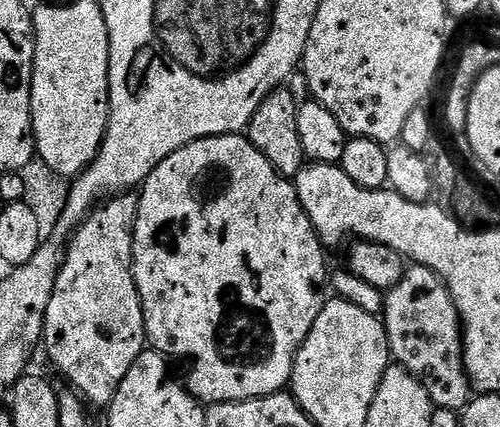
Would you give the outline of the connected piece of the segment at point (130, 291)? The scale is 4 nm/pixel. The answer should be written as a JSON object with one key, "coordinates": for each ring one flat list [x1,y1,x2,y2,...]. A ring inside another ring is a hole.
{"coordinates":[[130,191,110,196,82,221,76,233,69,238,65,262,55,279,51,303,47,303,43,353,66,377,68,384,90,406,108,407,113,402,119,383,131,371,131,363,147,348,143,307,133,278,133,228,137,218,138,194]]}

